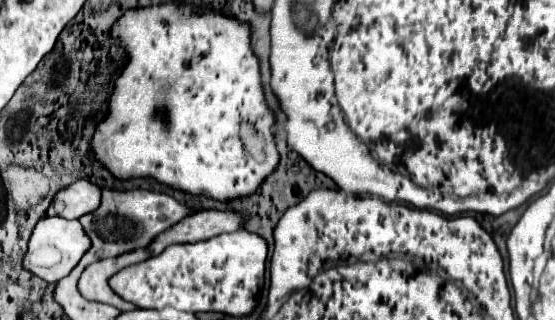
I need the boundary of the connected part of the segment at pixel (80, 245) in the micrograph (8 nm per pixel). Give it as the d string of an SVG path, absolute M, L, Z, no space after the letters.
M45 216L35 224L27 254L23 258L23 268L43 278L45 282L57 282L77 266L77 262L89 250L89 246L91 246L91 240L83 232L79 220L65 220L61 216L53 216L53 218Z

